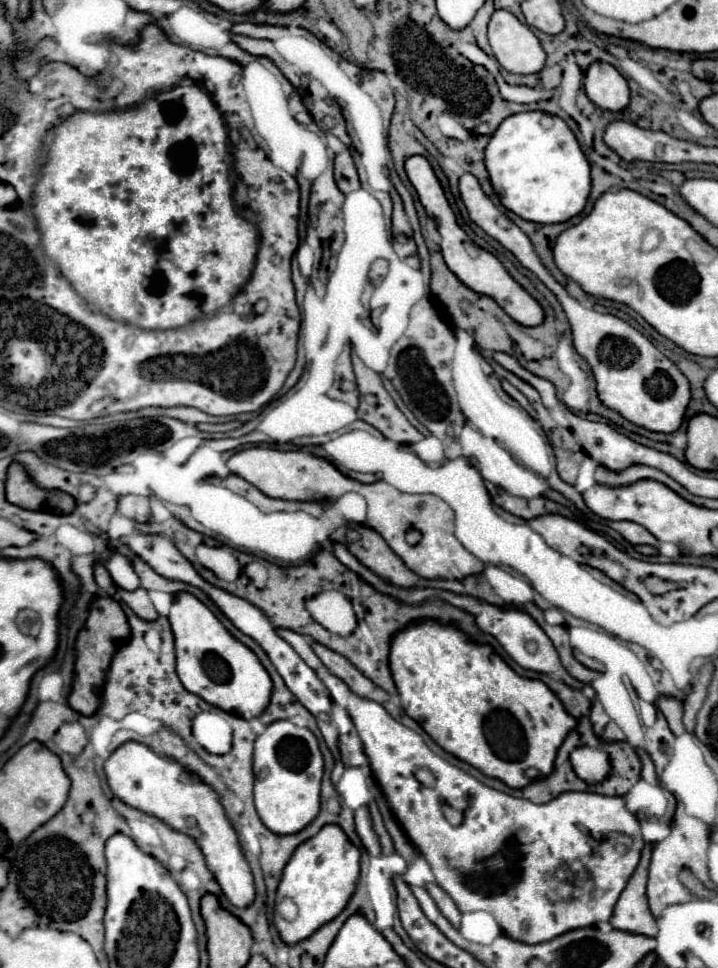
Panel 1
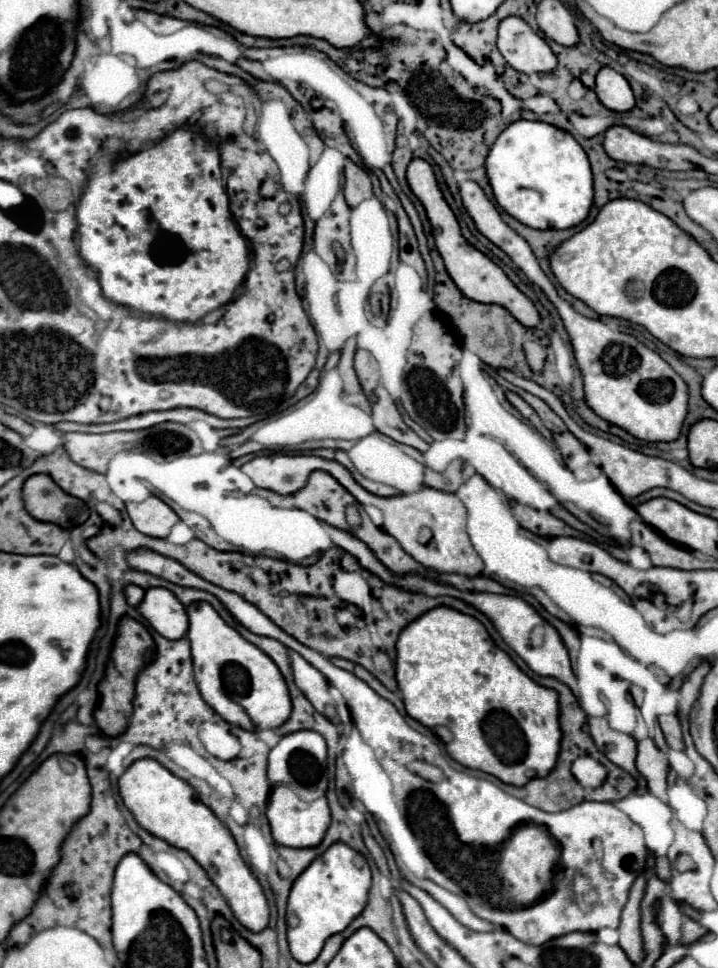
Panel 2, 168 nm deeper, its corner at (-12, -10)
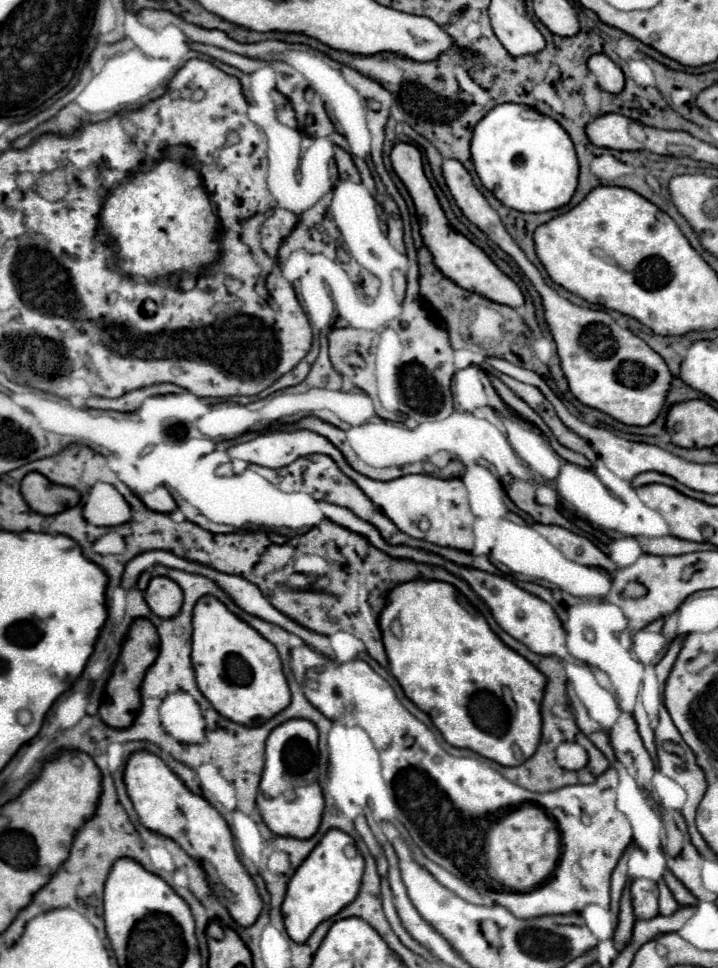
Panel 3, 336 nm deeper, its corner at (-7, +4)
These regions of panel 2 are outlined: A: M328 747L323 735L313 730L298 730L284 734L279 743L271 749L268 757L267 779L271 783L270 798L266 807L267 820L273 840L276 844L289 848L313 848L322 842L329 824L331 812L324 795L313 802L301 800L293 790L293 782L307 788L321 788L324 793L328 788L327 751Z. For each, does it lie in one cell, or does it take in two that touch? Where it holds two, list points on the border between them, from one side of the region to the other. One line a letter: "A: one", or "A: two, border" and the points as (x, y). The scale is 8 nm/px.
A: one

